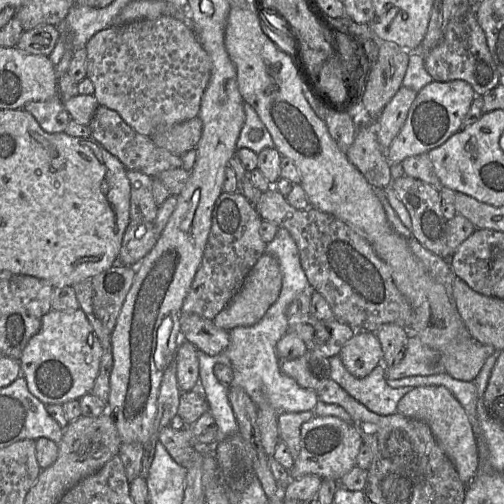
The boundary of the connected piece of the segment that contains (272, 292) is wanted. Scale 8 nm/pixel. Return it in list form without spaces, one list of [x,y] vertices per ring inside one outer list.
[[[264,253],[248,273],[240,290],[213,319],[214,324],[226,331],[230,331],[238,326],[252,326],[256,324],[276,302],[280,295],[281,287],[282,273],[279,263],[272,255]]]

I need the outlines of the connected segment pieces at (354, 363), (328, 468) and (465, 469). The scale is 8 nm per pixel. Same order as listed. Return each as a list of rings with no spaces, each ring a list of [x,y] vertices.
[[[356,331],[338,356],[345,368],[357,378],[366,377],[383,361],[383,351],[376,333],[367,331]]]
[[[315,416],[301,426],[301,449],[293,467],[290,479],[313,474],[322,480],[340,481],[354,466],[363,440],[353,424],[334,416]]]
[[[417,386],[404,395],[397,411],[408,418],[425,422],[431,429],[441,449],[455,466],[461,481],[468,484],[478,471],[478,450],[471,423],[462,405],[443,386]]]

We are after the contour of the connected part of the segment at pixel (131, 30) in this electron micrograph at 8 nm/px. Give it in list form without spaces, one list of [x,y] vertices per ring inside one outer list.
[[[161,16],[112,26],[96,33],[86,44],[87,73],[100,106],[116,111],[137,133],[151,137],[155,132],[198,116],[202,96],[211,76],[209,55],[187,19]]]

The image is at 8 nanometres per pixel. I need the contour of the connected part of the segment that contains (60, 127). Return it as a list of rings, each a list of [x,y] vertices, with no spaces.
[[[60,95],[46,101],[31,102],[23,107],[47,133],[65,132],[71,117]]]

